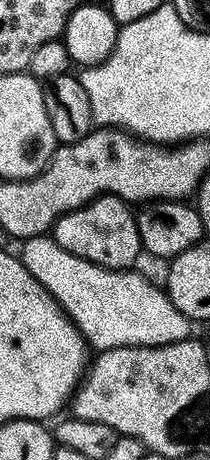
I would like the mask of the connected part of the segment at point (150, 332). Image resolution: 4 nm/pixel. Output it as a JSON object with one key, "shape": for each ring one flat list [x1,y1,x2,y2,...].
{"shape":[[51,234,39,235,23,240,19,244,18,258,30,269,30,273,56,298,56,303,80,330,80,335,89,348,97,352,109,351,115,347,161,347,189,338,189,319,168,300,167,294,160,291,148,279,139,275,139,270,115,271,102,265,94,265,74,253,66,253,62,245,52,239]]}

